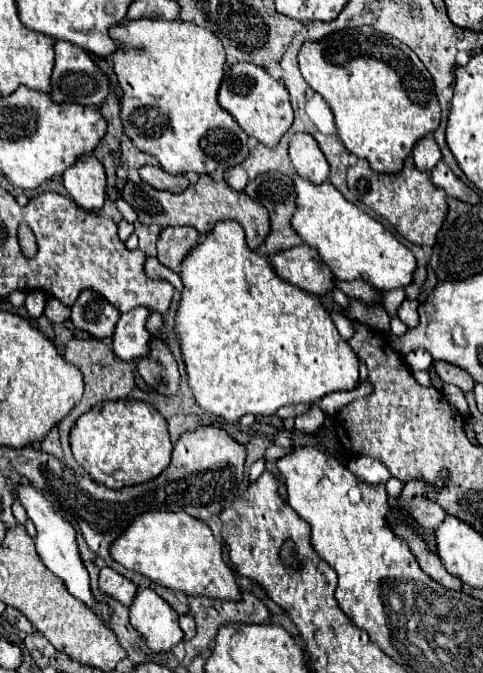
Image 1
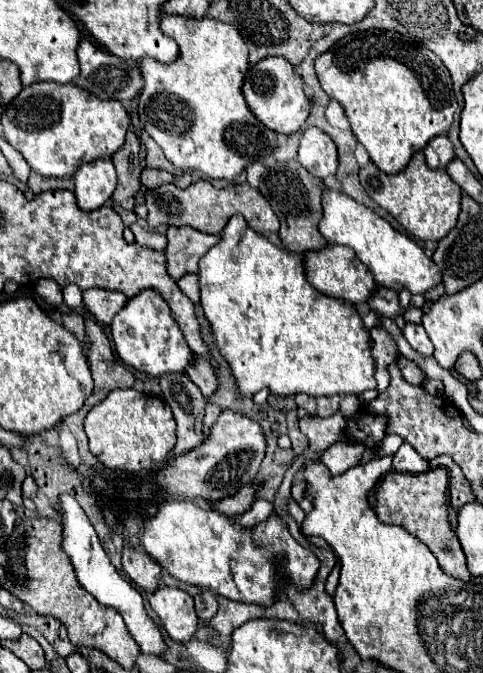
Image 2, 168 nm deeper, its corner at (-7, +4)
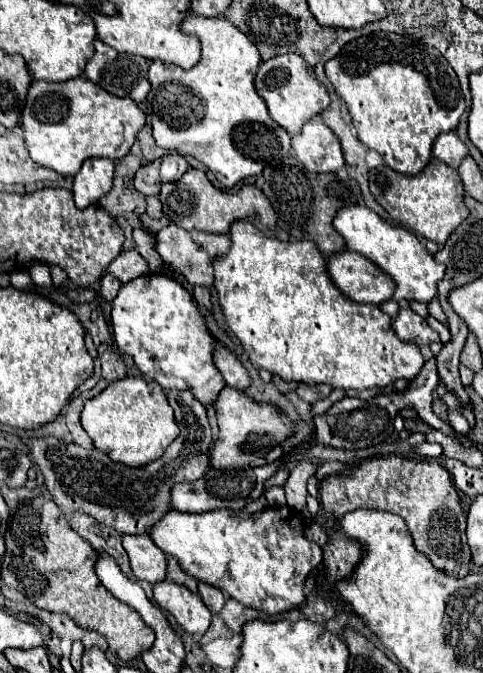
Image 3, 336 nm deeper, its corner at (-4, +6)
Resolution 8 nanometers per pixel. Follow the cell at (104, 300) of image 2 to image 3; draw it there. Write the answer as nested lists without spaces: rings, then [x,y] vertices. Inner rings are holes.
[[[105,274],[101,278],[101,294],[103,294],[103,298],[109,300],[109,302],[115,300],[115,296],[119,294],[119,286],[123,286],[123,284],[119,284],[119,278],[115,278],[111,274]]]

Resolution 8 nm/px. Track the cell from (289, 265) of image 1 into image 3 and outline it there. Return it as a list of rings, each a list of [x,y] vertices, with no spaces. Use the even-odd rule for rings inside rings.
[[[343,250],[329,258],[327,270],[341,292],[361,304],[383,304],[391,300],[395,282],[365,256]]]

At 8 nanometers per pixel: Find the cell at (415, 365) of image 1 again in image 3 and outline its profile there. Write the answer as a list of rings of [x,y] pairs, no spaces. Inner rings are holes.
[[[401,308],[399,316],[393,320],[393,328],[403,340],[411,340],[417,346],[429,344],[429,342],[439,342],[439,334],[427,324],[423,316],[413,312],[411,308]]]

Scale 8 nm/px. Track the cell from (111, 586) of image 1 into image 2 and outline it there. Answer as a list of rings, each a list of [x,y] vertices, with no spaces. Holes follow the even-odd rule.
[[[124,546],[122,550],[122,568],[126,576],[142,590],[142,592],[154,592],[158,588],[158,576],[162,568],[146,554],[136,552],[134,548]]]

